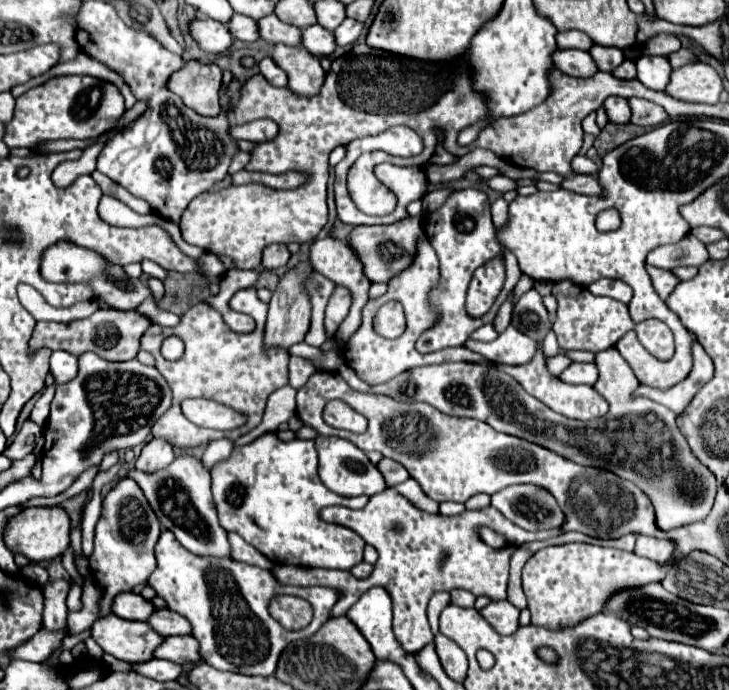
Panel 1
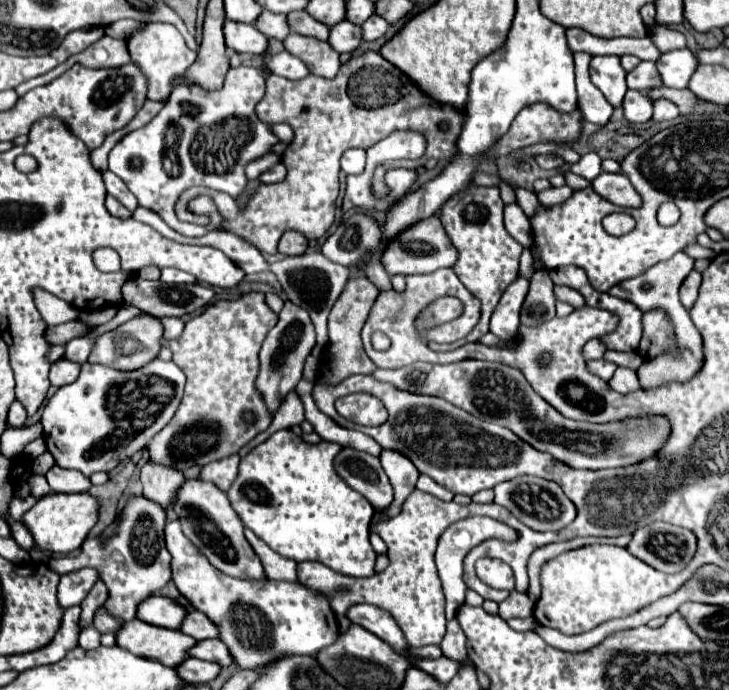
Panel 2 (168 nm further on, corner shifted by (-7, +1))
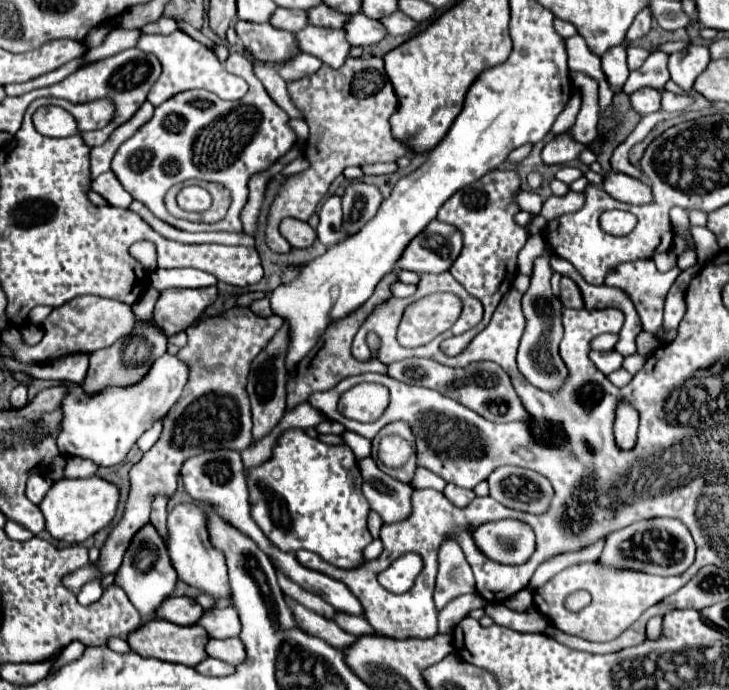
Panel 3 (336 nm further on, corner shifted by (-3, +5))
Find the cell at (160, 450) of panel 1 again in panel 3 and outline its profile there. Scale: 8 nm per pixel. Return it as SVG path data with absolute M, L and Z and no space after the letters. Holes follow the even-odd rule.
M157 496L151 508L151 524L155 526L155 530L161 534L161 538L167 542L169 534L167 534L167 502L169 498L165 496Z

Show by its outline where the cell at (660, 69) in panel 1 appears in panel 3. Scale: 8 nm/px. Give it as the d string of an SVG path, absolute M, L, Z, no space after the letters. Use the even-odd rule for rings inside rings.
M691 44L687 50L683 52L675 52L669 58L669 72L671 72L671 80L681 86L683 90L691 90L695 78L707 68L711 56L709 56L709 48L705 46L695 46Z

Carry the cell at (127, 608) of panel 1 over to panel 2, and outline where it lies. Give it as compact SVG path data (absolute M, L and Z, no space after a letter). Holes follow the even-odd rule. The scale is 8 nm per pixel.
M149 596L141 606L137 606L137 618L143 622L149 622L153 626L163 626L163 628L179 628L183 622L185 610L171 598L163 596Z

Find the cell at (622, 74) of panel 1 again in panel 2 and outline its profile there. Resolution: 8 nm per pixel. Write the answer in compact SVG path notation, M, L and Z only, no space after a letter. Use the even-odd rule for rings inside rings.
M639 62L631 72L627 72L627 86L633 90L651 90L663 84L653 62Z

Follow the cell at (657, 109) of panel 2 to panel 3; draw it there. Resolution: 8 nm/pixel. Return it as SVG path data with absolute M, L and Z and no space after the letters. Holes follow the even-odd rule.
M663 92L663 106L661 108L665 112L683 112L691 104L693 104L693 98L687 96L687 94L679 96L679 94L673 94L673 92Z

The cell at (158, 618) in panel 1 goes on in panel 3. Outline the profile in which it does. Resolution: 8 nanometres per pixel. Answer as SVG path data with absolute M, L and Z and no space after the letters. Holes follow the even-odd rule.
M233 606L223 610L219 608L207 610L199 620L199 624L209 632L211 638L233 638L233 636L239 636L241 632L241 622Z

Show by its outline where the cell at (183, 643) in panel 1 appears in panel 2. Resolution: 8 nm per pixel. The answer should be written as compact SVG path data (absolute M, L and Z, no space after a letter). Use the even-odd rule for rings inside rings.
M213 638L213 640L201 640L201 642L197 642L197 644L193 646L193 650L189 650L189 656L199 658L199 660L217 662L217 664L219 664L219 666L223 666L223 668L233 666L231 654L229 654L227 646L225 646L219 638Z

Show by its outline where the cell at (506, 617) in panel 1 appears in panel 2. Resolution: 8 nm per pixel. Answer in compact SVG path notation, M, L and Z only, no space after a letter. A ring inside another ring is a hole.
M511 592L511 596L499 604L499 616L503 620L509 618L527 618L533 616L533 602L527 598L527 594L521 592Z

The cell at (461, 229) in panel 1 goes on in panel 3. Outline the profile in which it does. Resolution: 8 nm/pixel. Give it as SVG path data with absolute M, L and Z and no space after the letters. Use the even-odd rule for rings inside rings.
M497 168L485 174L481 180L469 184L467 188L455 192L439 208L437 220L453 224L463 232L463 250L459 258L453 262L449 272L471 296L475 296L485 306L485 316L475 328L441 342L441 350L447 356L461 354L461 350L465 350L465 346L469 346L469 342L489 324L499 300L511 288L509 284L517 276L517 254L527 242L527 230L515 224L515 214L521 210L519 204L515 202L515 194L519 190L521 190L521 178L517 170Z

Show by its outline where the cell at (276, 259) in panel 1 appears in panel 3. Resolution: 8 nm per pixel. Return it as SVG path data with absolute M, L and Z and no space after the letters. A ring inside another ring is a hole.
M285 218L281 222L281 234L293 248L309 248L317 238L317 232L307 222L301 222L297 218Z

